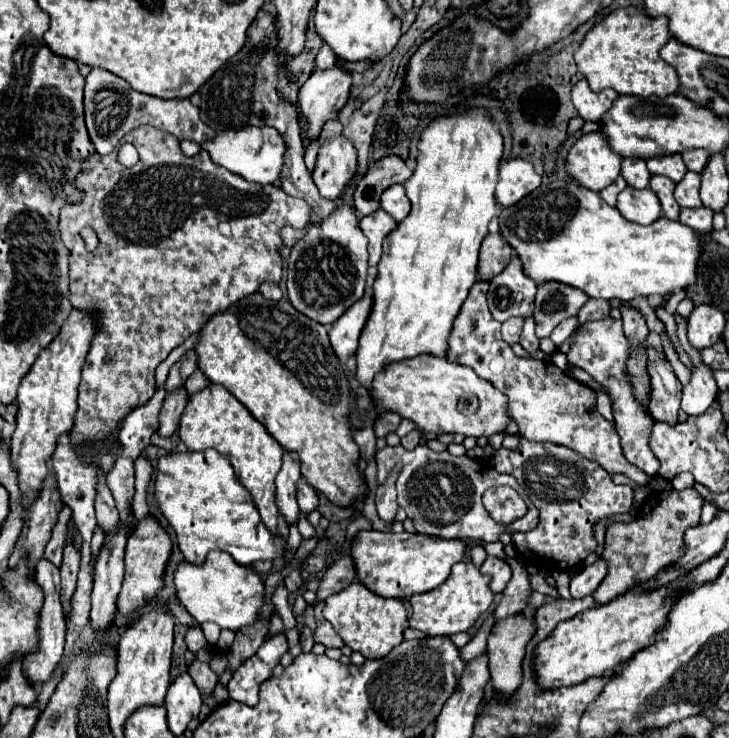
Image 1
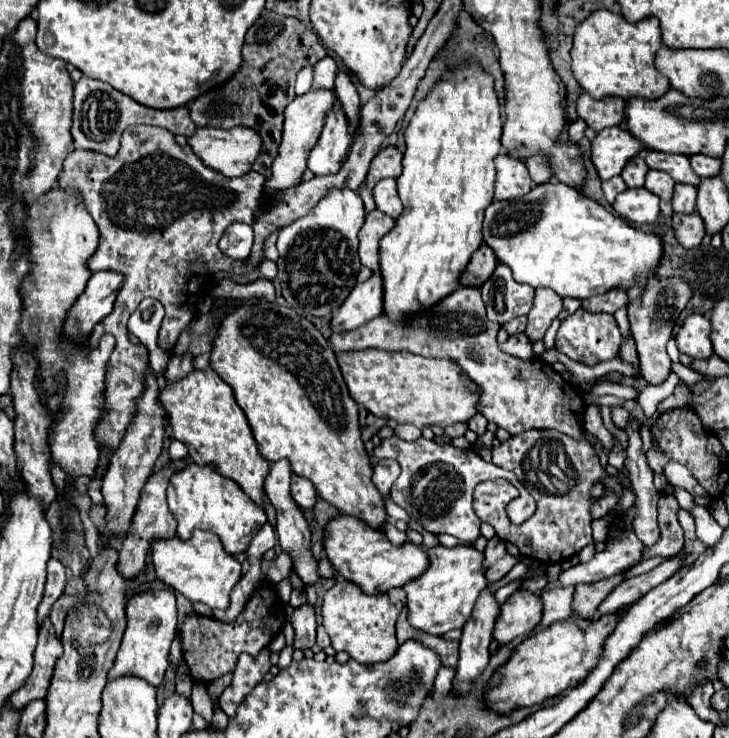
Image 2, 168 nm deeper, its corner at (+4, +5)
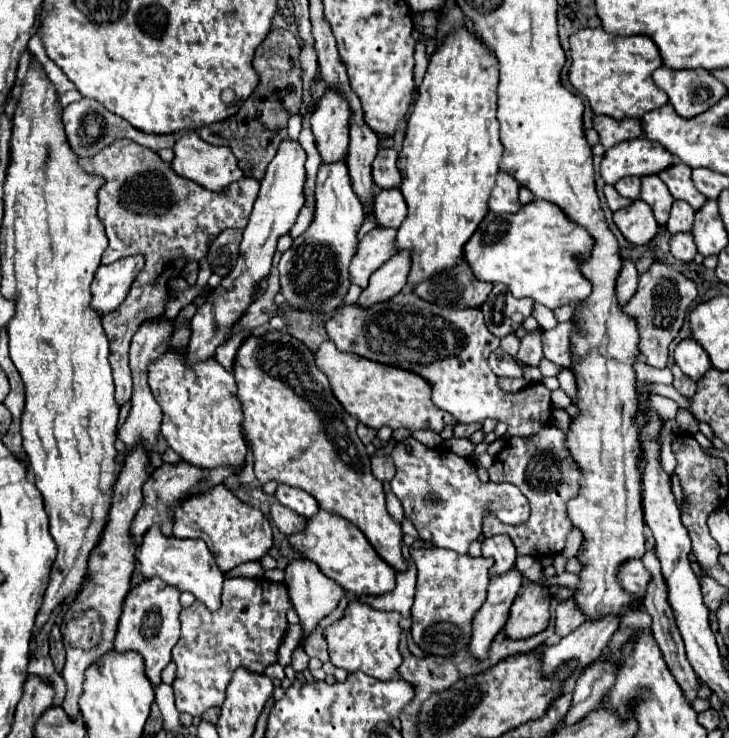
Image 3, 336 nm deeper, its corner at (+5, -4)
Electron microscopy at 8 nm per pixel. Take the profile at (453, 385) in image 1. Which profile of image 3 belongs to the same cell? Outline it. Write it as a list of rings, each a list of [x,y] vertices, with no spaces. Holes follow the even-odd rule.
[[[330,340],[322,342],[320,348],[314,350],[314,358],[316,358],[316,366],[320,366],[320,370],[324,370],[324,374],[328,376],[328,382],[332,386],[332,394],[336,396],[336,400],[344,406],[344,410],[350,416],[356,416],[358,422],[370,428],[376,428],[376,430],[382,426],[390,426],[392,430],[394,428],[412,428],[412,430],[428,428],[434,432],[442,432],[446,424],[454,422],[454,418],[448,412],[432,404],[430,384],[414,372],[392,368],[386,364],[376,364],[372,360],[364,360],[358,354],[340,352]]]

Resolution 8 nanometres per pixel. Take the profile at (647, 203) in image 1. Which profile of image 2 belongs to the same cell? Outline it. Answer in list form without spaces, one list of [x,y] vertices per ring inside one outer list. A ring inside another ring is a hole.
[[[645,187],[641,189],[625,189],[619,193],[613,209],[631,223],[655,223],[659,219],[659,201],[657,195],[649,193]]]

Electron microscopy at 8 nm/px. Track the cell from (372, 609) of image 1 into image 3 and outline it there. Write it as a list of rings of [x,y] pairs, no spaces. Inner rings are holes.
[[[350,600],[344,618],[326,628],[326,642],[330,652],[330,662],[336,668],[344,668],[348,674],[362,670],[378,680],[390,680],[396,676],[398,666],[402,664],[402,656],[398,652],[400,642],[400,614],[376,610],[358,600]]]

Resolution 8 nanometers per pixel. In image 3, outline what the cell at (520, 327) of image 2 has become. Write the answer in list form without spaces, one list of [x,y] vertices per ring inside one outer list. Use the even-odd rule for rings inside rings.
[[[528,316],[528,318],[526,318],[526,320],[520,324],[520,328],[516,330],[516,336],[518,336],[518,338],[524,338],[526,334],[536,332],[538,328],[540,328],[540,324],[538,324],[538,322],[536,322],[532,316]]]

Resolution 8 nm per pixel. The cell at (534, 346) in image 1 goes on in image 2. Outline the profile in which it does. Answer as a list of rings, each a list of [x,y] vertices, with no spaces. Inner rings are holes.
[[[519,333],[519,335],[511,335],[509,341],[501,347],[505,353],[509,355],[515,355],[519,359],[531,359],[533,357],[533,345],[531,341],[525,337],[525,333]]]

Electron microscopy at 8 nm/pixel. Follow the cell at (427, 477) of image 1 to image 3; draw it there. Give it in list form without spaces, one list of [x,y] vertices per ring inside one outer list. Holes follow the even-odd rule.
[[[408,436],[396,444],[392,458],[396,464],[396,476],[390,482],[392,492],[400,498],[404,516],[412,520],[420,540],[424,542],[432,542],[458,554],[468,554],[468,546],[480,536],[482,520],[488,514],[494,514],[500,522],[511,525],[526,522],[530,516],[528,500],[516,486],[506,482],[480,482],[476,476],[476,464],[470,458],[454,454],[446,446],[428,448]],[[408,448],[412,452],[408,452]]]

